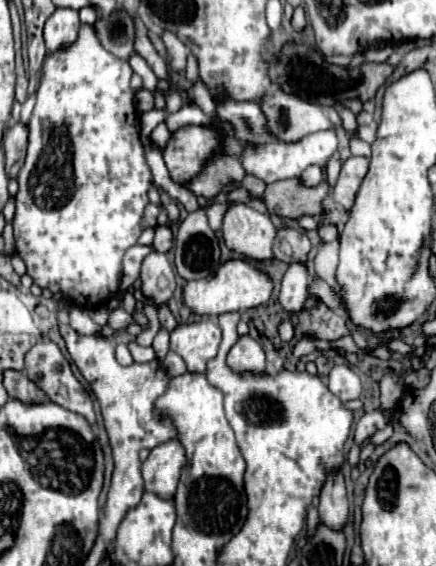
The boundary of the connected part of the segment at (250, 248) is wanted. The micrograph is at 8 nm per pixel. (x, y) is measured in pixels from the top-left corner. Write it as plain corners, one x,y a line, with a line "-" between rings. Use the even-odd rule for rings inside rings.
228,202
222,220
222,236
230,250
254,260
268,260
274,256
272,242
276,228
272,220
244,202

